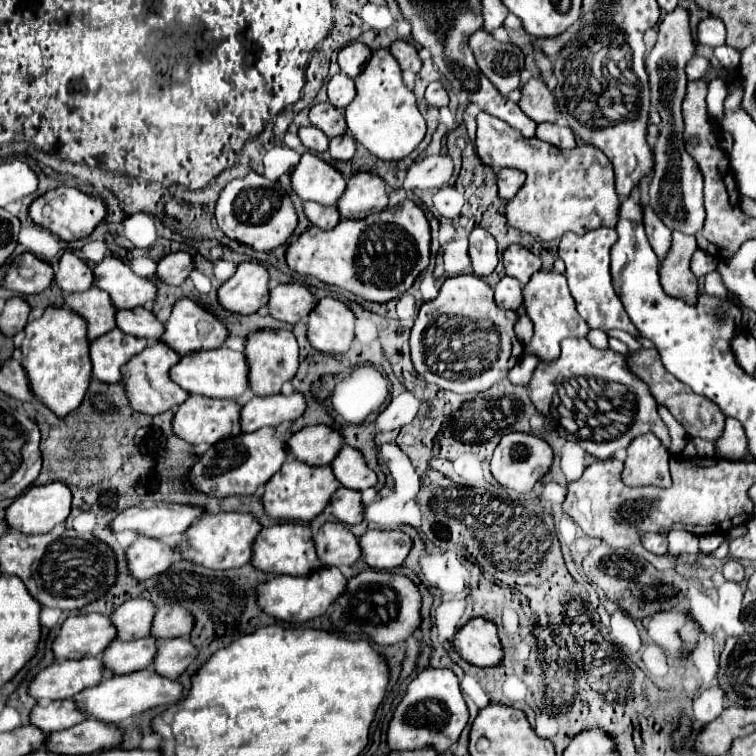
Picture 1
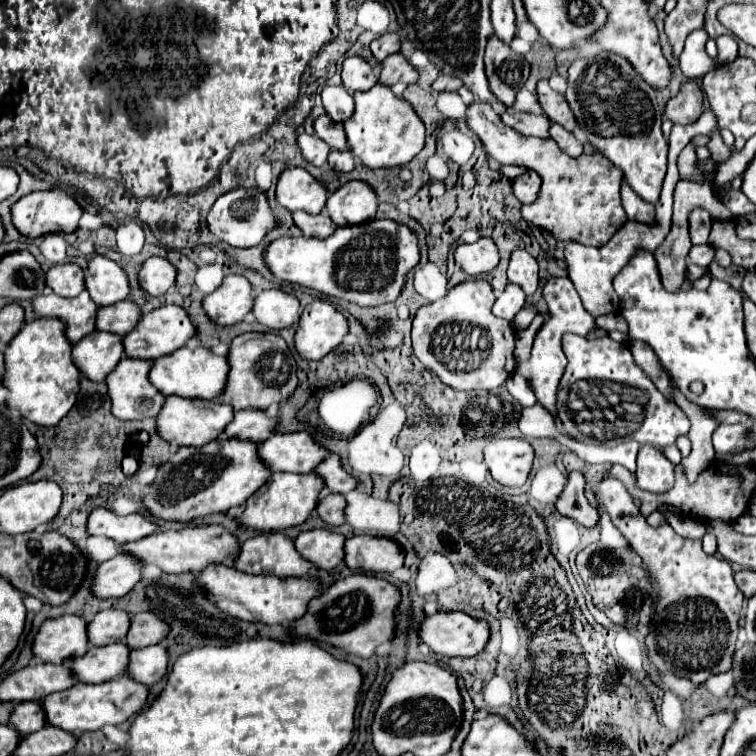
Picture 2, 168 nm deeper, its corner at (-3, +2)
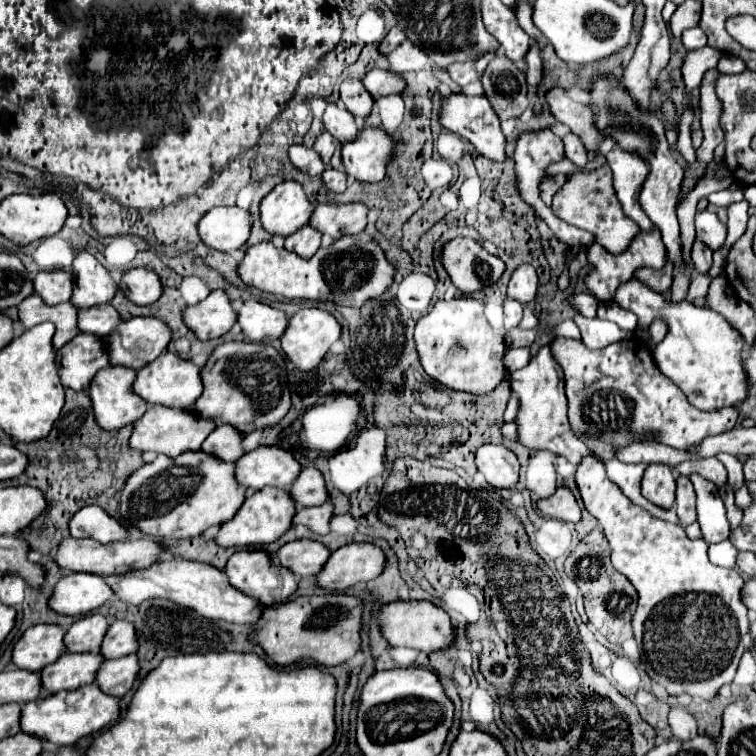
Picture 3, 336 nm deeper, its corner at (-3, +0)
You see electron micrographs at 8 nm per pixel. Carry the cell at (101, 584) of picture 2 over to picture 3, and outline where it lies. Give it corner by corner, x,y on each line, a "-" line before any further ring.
71,573
55,585
49,607
63,615
83,615
101,607
111,597
113,589
105,577
95,573

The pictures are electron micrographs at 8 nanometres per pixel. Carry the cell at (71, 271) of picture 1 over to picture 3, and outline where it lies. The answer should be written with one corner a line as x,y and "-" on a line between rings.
41,271
37,273
33,285
37,283
37,293
47,305
59,305
71,299
73,275
67,271

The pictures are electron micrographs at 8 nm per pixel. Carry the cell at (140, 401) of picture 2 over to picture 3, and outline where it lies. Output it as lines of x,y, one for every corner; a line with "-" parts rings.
111,365
107,369
101,369
101,373
97,373
97,377
93,379
93,385
89,387
89,395
93,401
97,423
103,429
109,429
109,431
121,429
125,425
133,425
135,421
139,421
145,415
149,403
133,393
135,377
137,377
137,371
127,369
123,365

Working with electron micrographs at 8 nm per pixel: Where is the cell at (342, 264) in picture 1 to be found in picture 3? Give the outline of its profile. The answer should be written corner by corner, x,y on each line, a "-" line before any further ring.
345,235
329,247
321,247
311,259
305,259
285,247
275,247
271,241
251,245
239,265
239,275
247,285
261,291
281,295
285,299
331,301
335,305
361,307
363,303
383,295
395,279
395,265
377,241
357,245
355,235

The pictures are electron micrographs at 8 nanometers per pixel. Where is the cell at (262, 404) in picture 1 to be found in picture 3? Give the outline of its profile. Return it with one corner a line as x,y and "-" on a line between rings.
219,425
205,439
201,449
209,455
221,457
223,461
237,461
245,453
243,439
245,439
245,433
241,433
233,425

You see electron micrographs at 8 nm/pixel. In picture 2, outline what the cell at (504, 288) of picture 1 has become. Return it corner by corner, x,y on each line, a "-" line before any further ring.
509,283
501,293
501,297
497,297
493,305
493,315
505,321
513,321
515,315
523,309
523,305
525,305
525,293
521,291
521,287
515,287
513,283

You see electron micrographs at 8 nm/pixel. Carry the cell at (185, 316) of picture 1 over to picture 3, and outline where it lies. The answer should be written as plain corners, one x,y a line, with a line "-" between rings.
133,317
129,321
121,321
115,333
105,339
111,363
121,363
135,371
155,361
169,341
171,329
157,317

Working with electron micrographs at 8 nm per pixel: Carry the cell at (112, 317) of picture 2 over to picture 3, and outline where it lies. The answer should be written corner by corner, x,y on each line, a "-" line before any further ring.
95,305
93,309
79,309
79,329
85,333
95,333
101,339
111,335
121,323
121,315
113,305

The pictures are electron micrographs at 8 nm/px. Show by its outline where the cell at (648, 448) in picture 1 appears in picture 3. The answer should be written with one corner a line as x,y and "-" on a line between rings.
651,463
641,479
641,493
651,503
673,509
675,505
675,477
665,463

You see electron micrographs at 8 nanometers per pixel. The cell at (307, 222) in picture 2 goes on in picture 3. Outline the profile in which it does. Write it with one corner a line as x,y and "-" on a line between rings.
303,225
301,229
297,229
293,235
285,239
285,249
295,251
301,257
315,255
319,245
321,245
321,233
311,225

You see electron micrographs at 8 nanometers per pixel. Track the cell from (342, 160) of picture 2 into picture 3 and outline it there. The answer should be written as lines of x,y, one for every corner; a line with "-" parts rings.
325,167
321,179
323,179
323,183
325,183
331,191
335,191
335,193
343,193
345,187
347,187
347,175
345,175
343,171
333,169
333,167

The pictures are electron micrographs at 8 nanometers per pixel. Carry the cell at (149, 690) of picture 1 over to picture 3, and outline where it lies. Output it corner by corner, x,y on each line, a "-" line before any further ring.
97,683
73,689
73,691
57,691
49,693
45,699
39,697
35,701
29,701
21,709
21,731
45,737
47,741
55,745
73,745
85,735
99,733
107,725
115,723
121,715
119,697
109,697
107,693
101,693
97,689

